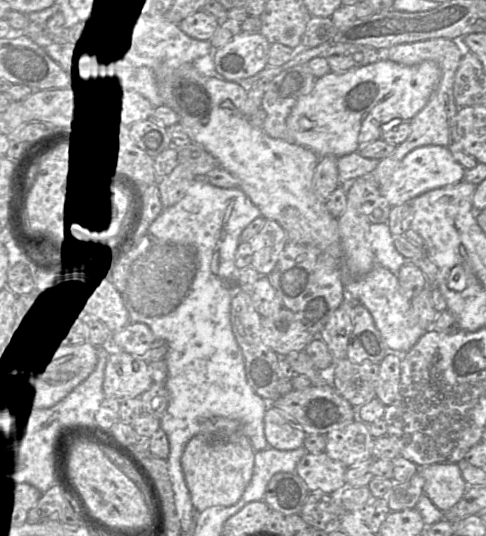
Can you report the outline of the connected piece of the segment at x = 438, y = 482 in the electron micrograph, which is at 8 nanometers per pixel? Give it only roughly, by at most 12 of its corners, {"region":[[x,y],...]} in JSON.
{"region":[[457,463],[419,469],[424,495],[447,512],[469,487]]}

